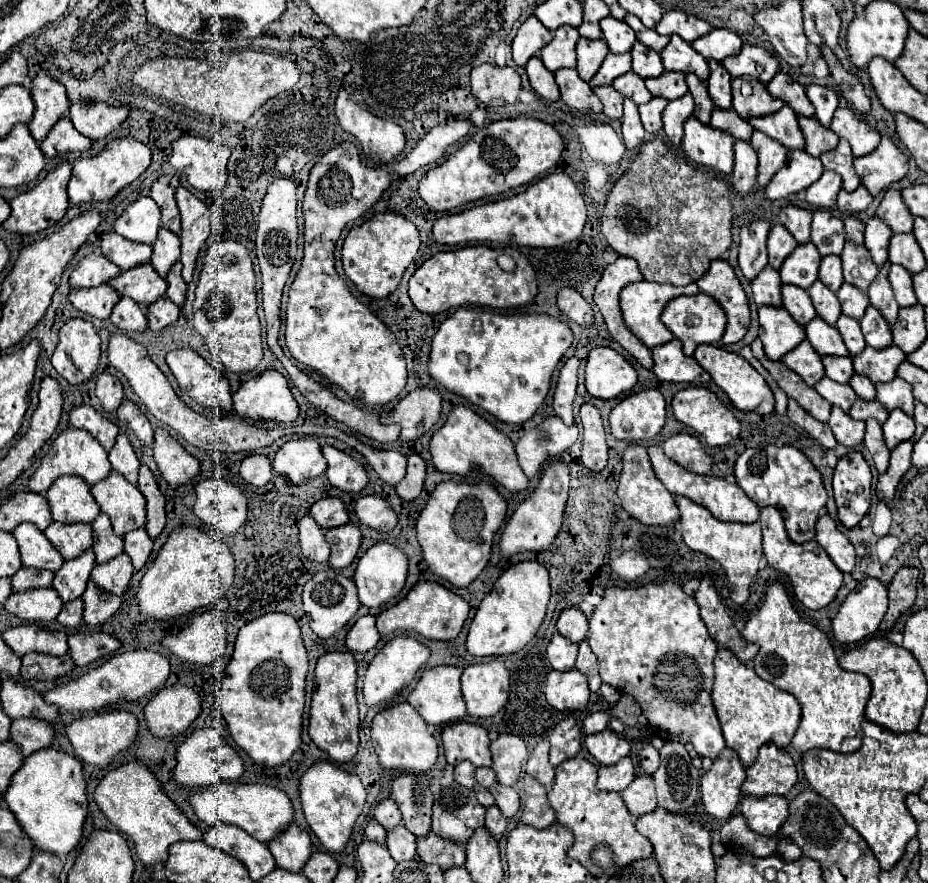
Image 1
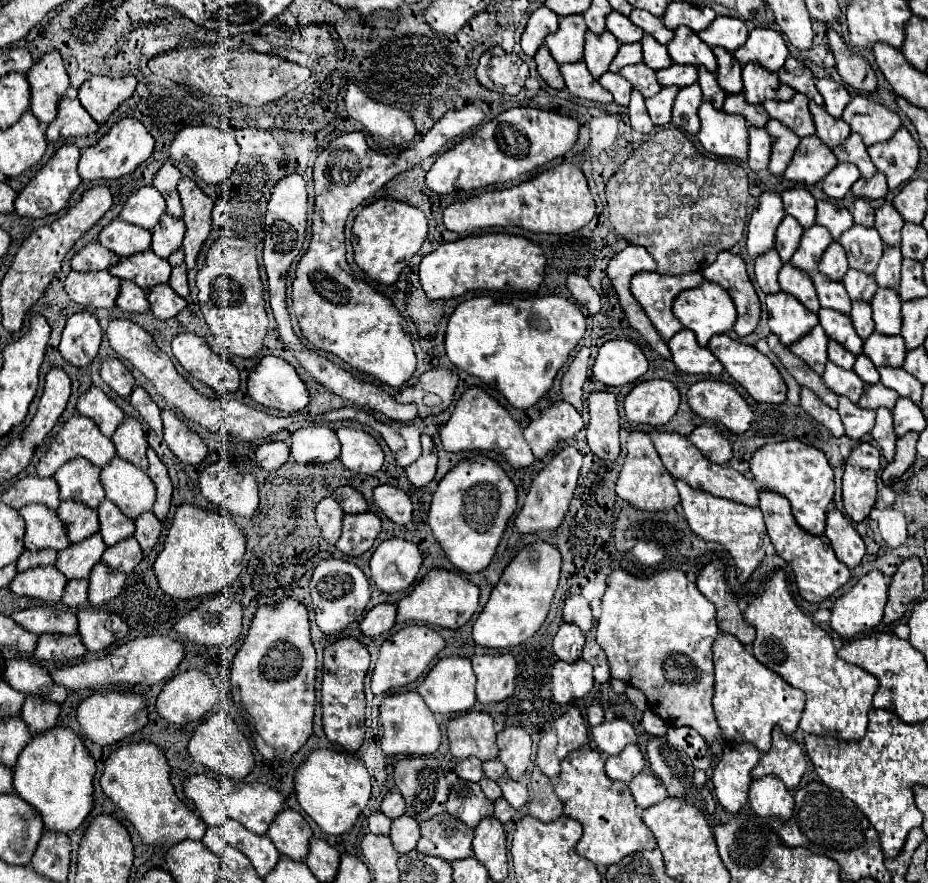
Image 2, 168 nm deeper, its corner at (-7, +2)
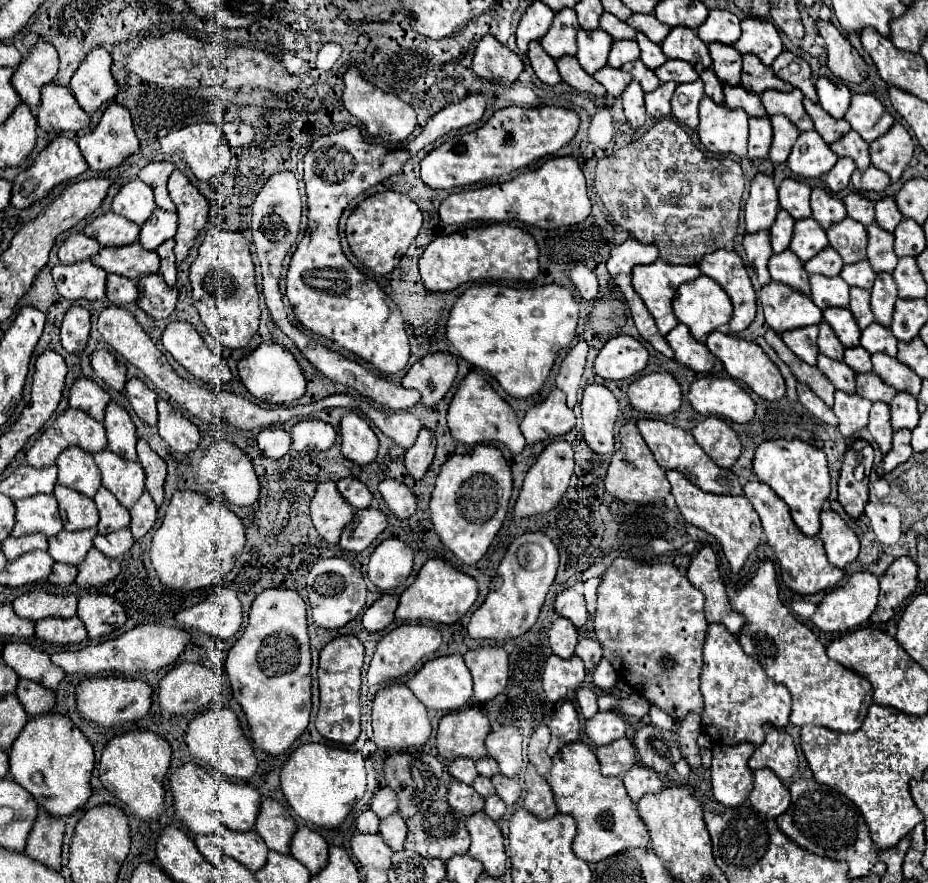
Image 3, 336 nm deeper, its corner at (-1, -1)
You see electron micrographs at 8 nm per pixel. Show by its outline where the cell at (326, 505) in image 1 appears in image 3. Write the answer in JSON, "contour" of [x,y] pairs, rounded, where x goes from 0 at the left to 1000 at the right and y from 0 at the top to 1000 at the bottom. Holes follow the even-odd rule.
{"contour":[[[377,540],[366,542],[366,545],[364,545],[364,554],[366,554],[366,558],[371,561],[371,565],[373,565],[379,574],[384,574],[384,576],[399,574],[399,570],[401,570],[401,565],[403,565],[403,561],[399,558],[399,554],[397,554],[390,545],[386,545],[386,542],[377,542]]]}

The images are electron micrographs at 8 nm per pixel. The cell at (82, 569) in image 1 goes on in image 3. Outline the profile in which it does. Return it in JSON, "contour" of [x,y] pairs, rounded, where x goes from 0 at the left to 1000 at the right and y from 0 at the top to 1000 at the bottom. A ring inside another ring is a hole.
{"contour":[[[67,599],[63,606],[52,610],[52,626],[63,638],[86,640],[88,633],[93,631],[95,622],[99,619],[101,606],[103,606],[103,599],[93,599],[93,601]]]}

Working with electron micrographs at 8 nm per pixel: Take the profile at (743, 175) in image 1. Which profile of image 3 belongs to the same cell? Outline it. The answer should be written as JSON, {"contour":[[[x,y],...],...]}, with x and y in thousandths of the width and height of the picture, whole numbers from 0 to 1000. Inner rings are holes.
{"contour":[[[830,133],[808,135],[808,162],[806,162],[806,178],[825,178],[832,164],[832,139]]]}

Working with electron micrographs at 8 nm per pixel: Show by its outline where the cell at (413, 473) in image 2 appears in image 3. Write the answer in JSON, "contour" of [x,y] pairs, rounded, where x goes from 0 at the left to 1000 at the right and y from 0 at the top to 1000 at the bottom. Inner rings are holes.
{"contour":[[[455,484],[448,502],[438,511],[438,531],[446,542],[455,542],[461,527],[468,520],[468,506],[470,506],[470,497],[466,495],[463,486]]]}

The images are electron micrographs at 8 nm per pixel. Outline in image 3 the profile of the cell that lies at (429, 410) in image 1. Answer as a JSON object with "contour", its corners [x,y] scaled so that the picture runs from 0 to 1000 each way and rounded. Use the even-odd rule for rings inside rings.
{"contour":[[[470,398],[448,409],[435,425],[433,436],[450,441],[457,459],[470,459],[487,438],[491,420],[491,404],[487,404],[483,398]]]}

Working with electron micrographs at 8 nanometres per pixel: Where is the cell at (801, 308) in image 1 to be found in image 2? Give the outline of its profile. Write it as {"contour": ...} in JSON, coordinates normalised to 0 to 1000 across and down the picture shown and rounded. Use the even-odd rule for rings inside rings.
{"contour":[[[849,299],[843,301],[841,313],[838,313],[843,331],[856,335],[860,342],[864,342],[873,353],[881,353],[881,335],[877,328],[877,322],[869,308],[862,308],[860,304],[851,304]]]}

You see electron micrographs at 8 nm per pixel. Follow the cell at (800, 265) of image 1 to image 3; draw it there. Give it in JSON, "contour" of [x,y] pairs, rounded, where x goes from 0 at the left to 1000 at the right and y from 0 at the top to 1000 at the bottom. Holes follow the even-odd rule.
{"contour":[[[869,246],[869,248],[858,250],[851,282],[862,291],[864,298],[875,293],[890,277],[892,277],[890,264],[886,262],[886,257],[881,257],[881,250],[877,246]]]}

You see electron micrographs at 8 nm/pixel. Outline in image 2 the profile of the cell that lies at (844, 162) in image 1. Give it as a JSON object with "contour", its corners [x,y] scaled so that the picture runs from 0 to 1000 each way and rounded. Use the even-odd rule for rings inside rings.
{"contour":[[[916,152],[914,159],[909,163],[905,163],[905,165],[901,165],[897,172],[899,172],[903,183],[916,183],[916,186],[925,188],[931,204],[935,204],[935,202],[940,202],[944,197],[944,190],[942,190],[940,181],[938,181],[938,177],[933,172],[933,165],[931,165],[931,161],[929,161],[929,156],[925,152]]]}

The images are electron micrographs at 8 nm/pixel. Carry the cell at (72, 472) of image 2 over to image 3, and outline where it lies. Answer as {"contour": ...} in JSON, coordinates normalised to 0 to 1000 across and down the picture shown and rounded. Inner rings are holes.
{"contour":[[[73,506],[60,520],[63,527],[63,547],[80,556],[86,556],[95,563],[101,563],[108,547],[108,533],[95,511],[86,506]]]}

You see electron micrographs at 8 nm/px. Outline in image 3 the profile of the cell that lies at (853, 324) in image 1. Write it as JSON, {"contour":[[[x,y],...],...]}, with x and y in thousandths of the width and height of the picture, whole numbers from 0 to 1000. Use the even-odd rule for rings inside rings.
{"contour":[[[916,325],[916,352],[918,352],[925,370],[933,373],[942,364],[942,357],[938,352],[938,330]]]}

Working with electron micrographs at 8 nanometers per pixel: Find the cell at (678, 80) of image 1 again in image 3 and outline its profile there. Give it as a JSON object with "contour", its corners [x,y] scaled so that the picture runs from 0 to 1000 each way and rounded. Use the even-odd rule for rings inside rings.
{"contour":[[[718,69],[713,76],[707,78],[707,87],[718,94],[718,92],[728,92],[728,94],[744,94],[750,92],[754,85],[750,83],[750,78],[744,71],[735,71],[735,69]]]}

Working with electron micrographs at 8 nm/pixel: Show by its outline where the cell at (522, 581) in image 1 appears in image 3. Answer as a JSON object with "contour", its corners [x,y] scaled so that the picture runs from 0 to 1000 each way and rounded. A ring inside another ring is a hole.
{"contour":[[[571,601],[554,610],[543,633],[539,635],[534,653],[528,660],[528,672],[524,681],[506,699],[504,706],[506,721],[545,726],[567,717],[580,701],[586,676],[599,653],[599,644],[601,644],[601,622],[586,604]]]}

